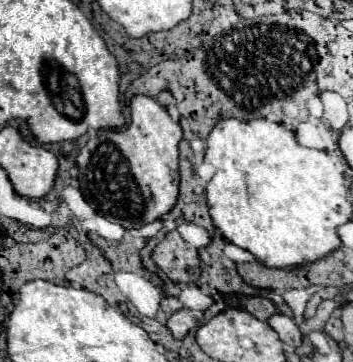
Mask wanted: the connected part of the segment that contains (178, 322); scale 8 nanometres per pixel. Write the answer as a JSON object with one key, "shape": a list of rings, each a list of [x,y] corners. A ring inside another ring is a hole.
{"shape":[[[181,309],[177,313],[173,313],[167,321],[167,327],[171,329],[173,339],[181,341],[193,327],[197,327],[203,319],[201,311],[189,311],[189,309]]]}

